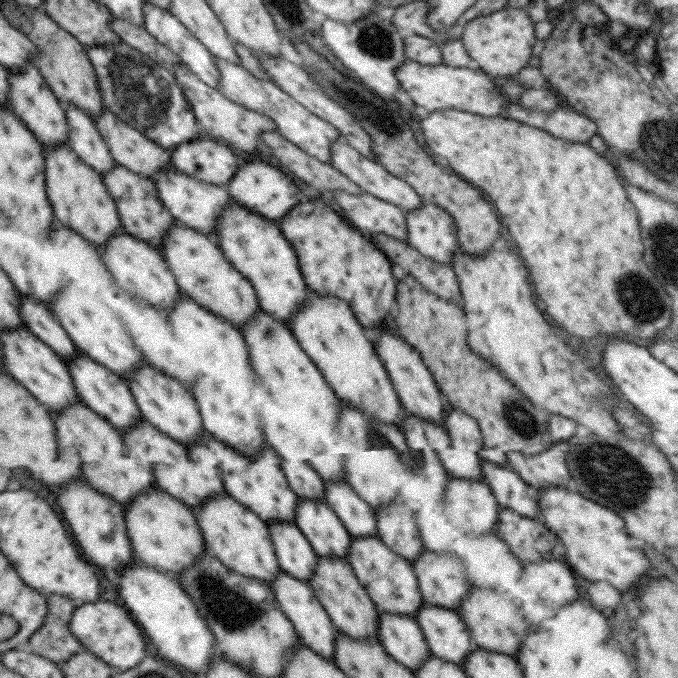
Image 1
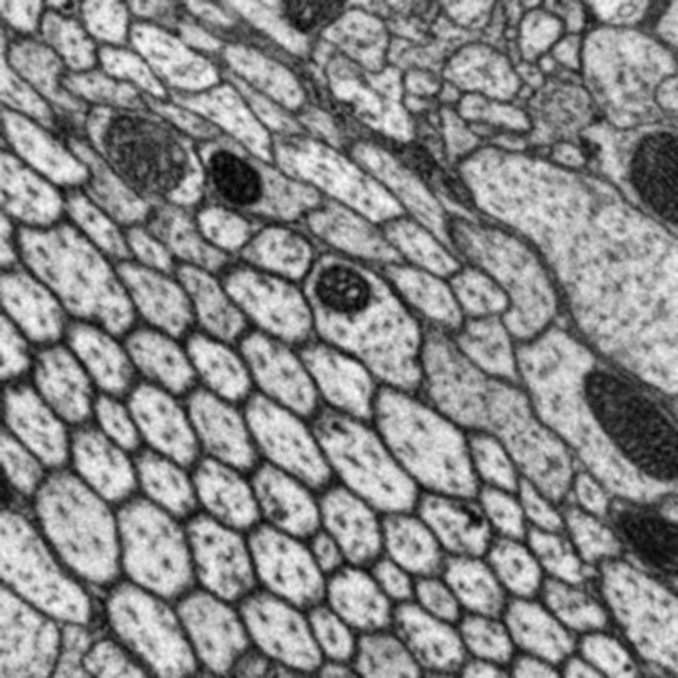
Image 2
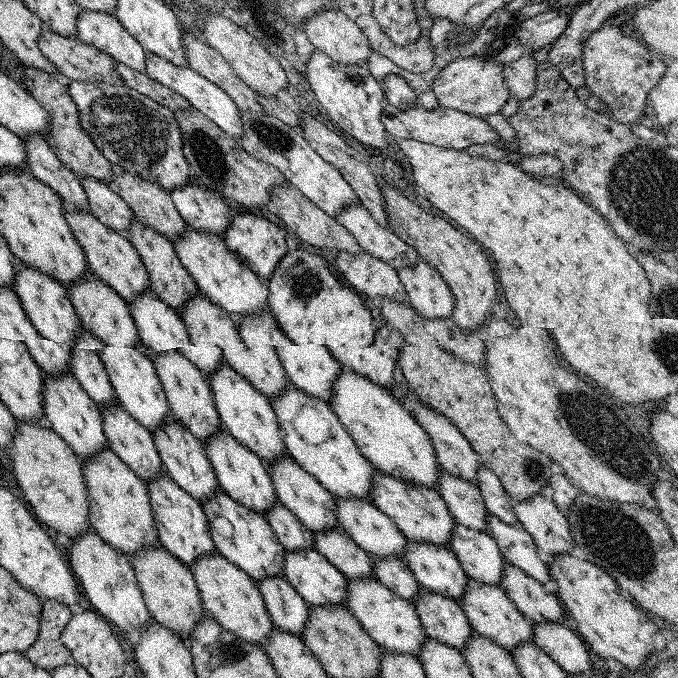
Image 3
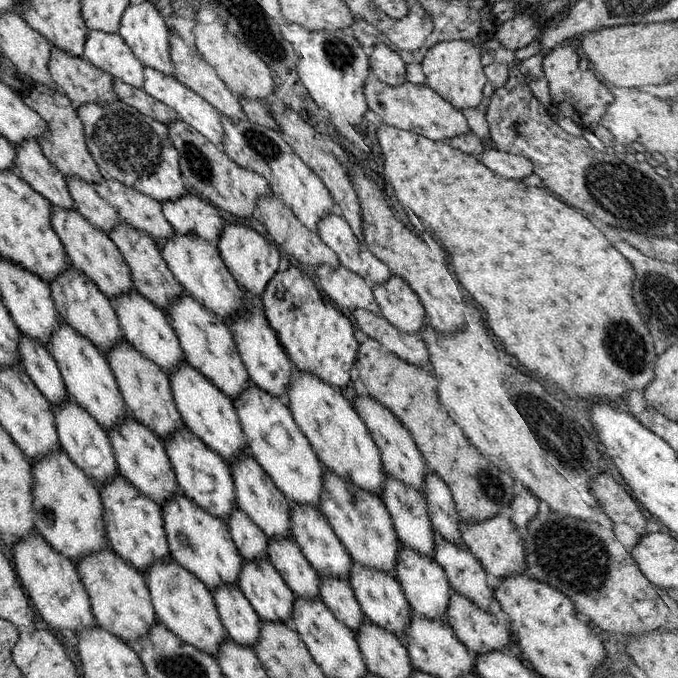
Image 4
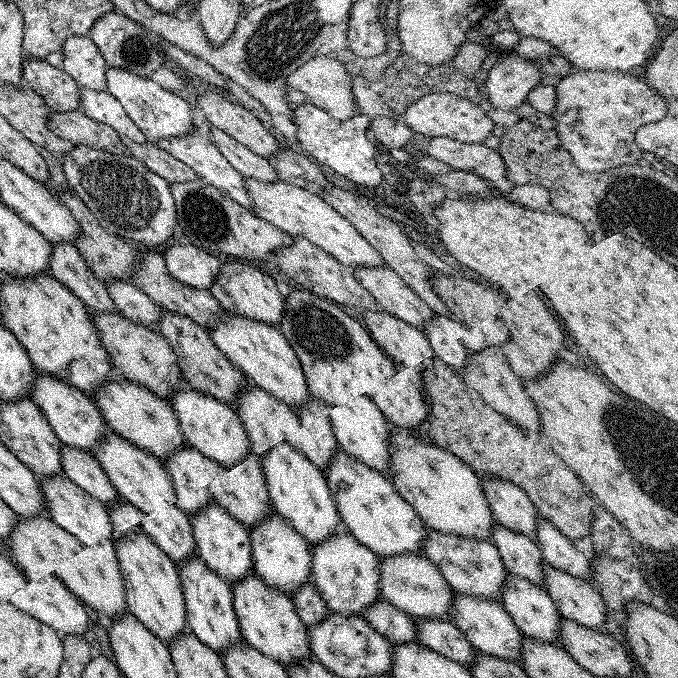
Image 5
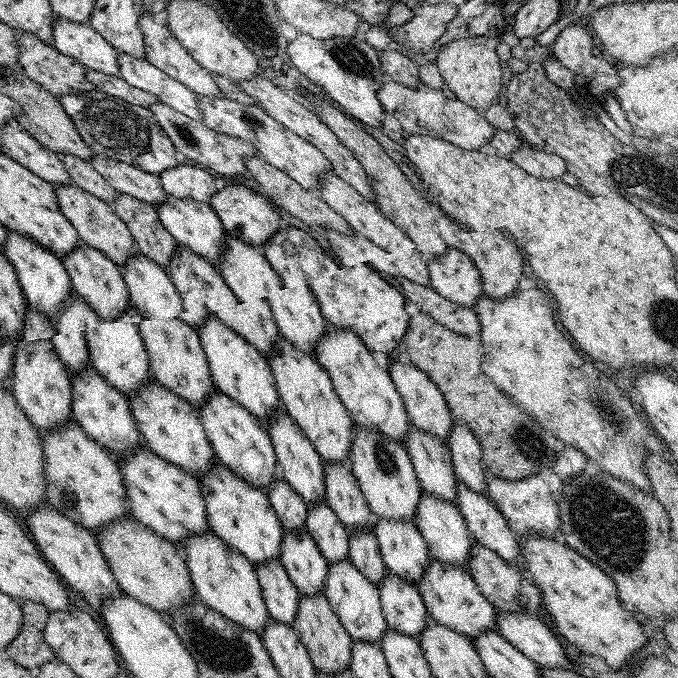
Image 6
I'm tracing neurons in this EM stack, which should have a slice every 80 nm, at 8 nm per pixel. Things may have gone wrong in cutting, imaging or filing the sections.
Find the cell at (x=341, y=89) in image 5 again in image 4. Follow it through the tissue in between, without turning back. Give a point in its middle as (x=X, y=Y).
(x=300, y=3)

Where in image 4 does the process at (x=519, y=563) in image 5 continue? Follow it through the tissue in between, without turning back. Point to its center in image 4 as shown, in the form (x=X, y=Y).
(x=408, y=512)

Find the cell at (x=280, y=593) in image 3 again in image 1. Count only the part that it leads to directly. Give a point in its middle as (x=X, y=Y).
(x=296, y=557)

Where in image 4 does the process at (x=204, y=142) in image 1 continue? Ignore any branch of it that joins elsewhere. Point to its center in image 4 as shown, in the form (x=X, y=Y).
(x=189, y=216)

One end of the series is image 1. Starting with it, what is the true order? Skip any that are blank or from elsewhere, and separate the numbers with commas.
1, 6, 4, 3, 2, 5

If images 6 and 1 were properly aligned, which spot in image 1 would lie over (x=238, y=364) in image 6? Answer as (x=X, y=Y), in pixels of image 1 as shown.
(x=222, y=356)

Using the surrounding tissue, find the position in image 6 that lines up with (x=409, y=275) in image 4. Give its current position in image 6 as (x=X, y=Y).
(x=475, y=258)

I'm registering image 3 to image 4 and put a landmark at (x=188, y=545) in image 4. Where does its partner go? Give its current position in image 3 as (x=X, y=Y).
(x=221, y=526)

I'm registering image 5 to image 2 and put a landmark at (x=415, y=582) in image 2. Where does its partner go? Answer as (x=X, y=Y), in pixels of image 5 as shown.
(x=407, y=613)

